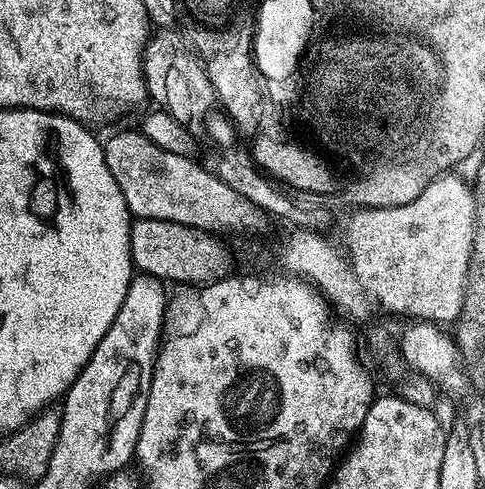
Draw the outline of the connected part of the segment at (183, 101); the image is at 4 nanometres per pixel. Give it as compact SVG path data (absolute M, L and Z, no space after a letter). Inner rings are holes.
M171 30L158 31L158 35L157 32L150 34L143 56L148 94L157 102L155 104L160 105L184 125L192 125L196 119L204 120L214 110L213 105L215 107L215 94L206 68L197 57L188 53L186 42L175 37Z

